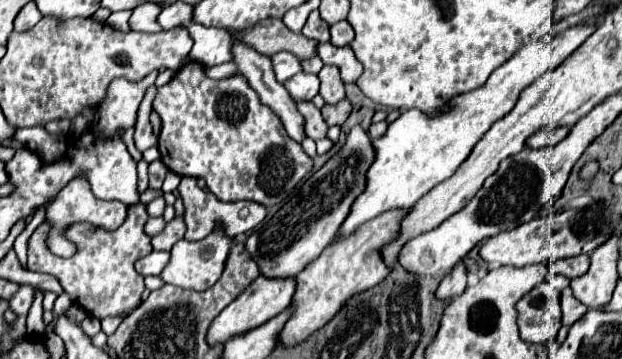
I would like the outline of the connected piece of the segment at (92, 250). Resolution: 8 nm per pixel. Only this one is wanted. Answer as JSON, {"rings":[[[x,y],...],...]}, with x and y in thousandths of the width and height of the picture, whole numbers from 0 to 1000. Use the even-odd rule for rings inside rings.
{"rings":[[[215,568],[206,585],[203,618],[183,646],[148,646],[148,635],[122,635],[122,646],[109,646],[109,663],[129,680],[129,702],[122,702],[116,724],[96,724],[71,691],[71,646],[77,646],[77,635],[64,624],[45,674],[45,752],[90,769],[116,841],[132,852],[151,886],[164,891],[186,875],[203,880],[225,852],[225,825],[232,813],[232,774],[219,763],[215,730],[244,702],[241,663],[232,652],[235,613],[235,574]]]}

